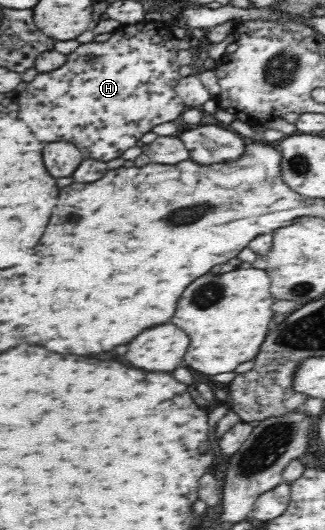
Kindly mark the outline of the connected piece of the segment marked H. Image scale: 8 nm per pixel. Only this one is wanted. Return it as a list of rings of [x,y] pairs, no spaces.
[[[147,21],[135,23],[134,25],[121,26],[121,29],[113,32],[112,37],[106,41],[91,41],[81,43],[75,51],[66,55],[66,61],[63,66],[57,67],[47,73],[37,73],[31,82],[27,83],[27,88],[18,94],[19,118],[33,130],[39,142],[69,142],[73,143],[83,153],[83,158],[93,159],[101,162],[111,162],[110,160],[121,157],[128,149],[136,146],[145,134],[152,132],[155,126],[165,122],[174,122],[179,116],[182,117],[188,106],[181,101],[176,91],[176,84],[181,78],[179,69],[182,64],[178,59],[178,48],[175,43],[177,40],[172,36],[171,30],[160,21]]]

